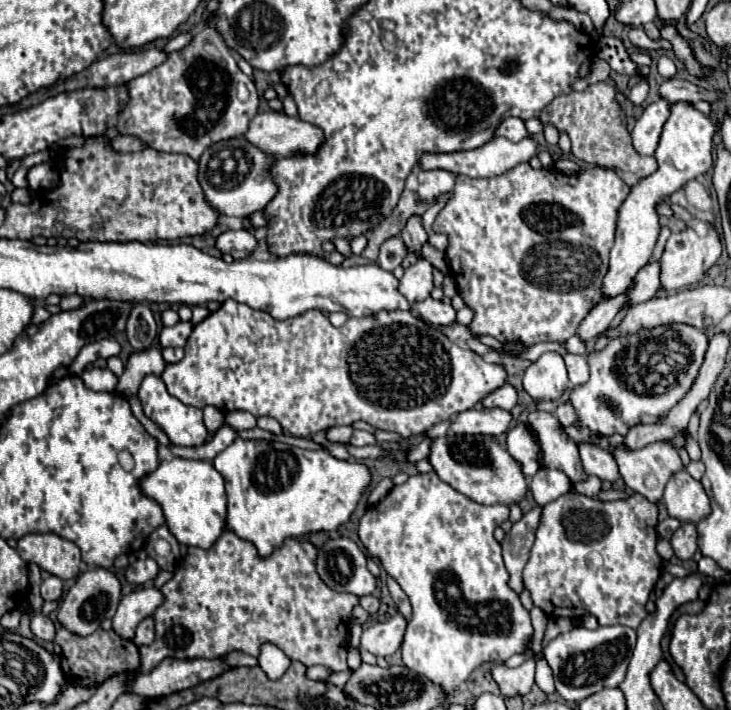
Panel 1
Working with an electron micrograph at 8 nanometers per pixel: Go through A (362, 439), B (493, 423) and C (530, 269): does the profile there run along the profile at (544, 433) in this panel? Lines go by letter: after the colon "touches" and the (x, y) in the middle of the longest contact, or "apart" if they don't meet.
A: apart
B: apart
C: apart

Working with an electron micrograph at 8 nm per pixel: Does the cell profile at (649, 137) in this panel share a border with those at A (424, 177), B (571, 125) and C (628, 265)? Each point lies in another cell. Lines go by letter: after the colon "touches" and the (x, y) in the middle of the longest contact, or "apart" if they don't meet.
A: apart
B: touches (636, 150)
C: touches (662, 128)

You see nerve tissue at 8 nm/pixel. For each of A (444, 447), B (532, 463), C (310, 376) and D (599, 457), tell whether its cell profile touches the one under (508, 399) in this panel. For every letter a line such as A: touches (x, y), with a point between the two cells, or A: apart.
A: apart
B: apart
C: touches (493, 391)
D: apart

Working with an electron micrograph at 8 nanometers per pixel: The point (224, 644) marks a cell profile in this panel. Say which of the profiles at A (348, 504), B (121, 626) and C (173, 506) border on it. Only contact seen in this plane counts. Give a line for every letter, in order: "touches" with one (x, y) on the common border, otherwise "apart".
A: touches (254, 545)
B: touches (161, 603)
C: touches (209, 547)

